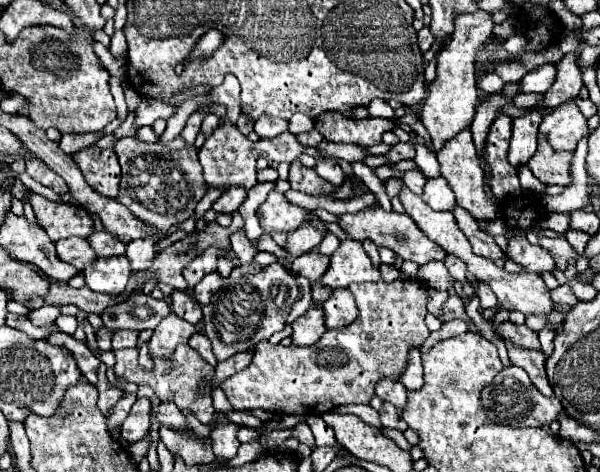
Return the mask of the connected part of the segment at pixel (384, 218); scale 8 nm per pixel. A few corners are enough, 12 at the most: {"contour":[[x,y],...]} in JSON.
{"contour":[[363,208],[337,222],[419,266],[445,260],[407,214]]}

